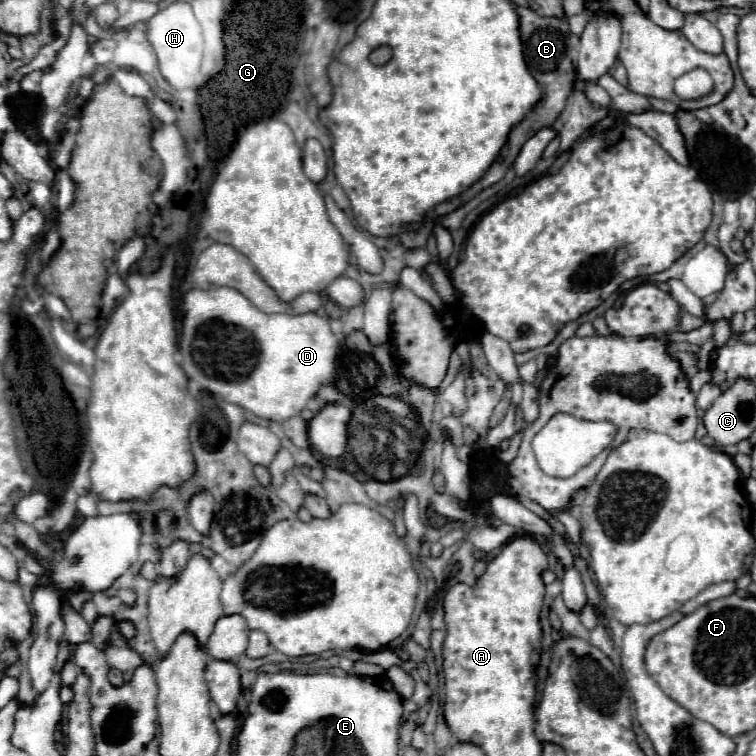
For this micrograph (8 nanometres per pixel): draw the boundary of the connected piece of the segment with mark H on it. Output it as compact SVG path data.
M177 1L177 3L171 3L171 5L159 9L147 21L147 39L157 53L161 75L177 91L197 85L197 77L201 71L201 57L203 57L203 35L201 35L201 27L199 27L189 3Z

